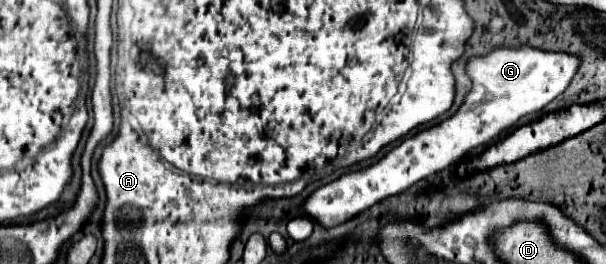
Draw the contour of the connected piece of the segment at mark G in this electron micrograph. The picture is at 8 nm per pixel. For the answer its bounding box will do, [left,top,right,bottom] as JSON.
[301,46,583,228]

